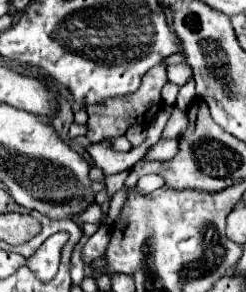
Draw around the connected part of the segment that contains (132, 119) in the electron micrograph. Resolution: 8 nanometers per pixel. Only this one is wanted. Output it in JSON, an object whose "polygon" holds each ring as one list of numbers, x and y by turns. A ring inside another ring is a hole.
{"polygon":[[157,65,151,71,147,71,147,75,143,77,143,83,139,87,139,91,135,91,135,95,125,95,123,99,107,99,107,103,99,103,95,107,87,109,89,121,87,121,87,139,107,139,107,137,119,137,125,135,125,131,133,125,141,125,147,127,151,125,153,117,161,111,161,89,167,83,167,75,165,75,165,67]]}

